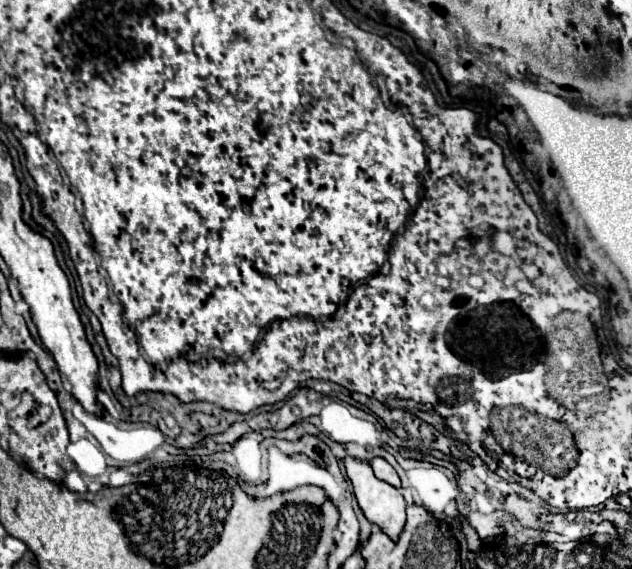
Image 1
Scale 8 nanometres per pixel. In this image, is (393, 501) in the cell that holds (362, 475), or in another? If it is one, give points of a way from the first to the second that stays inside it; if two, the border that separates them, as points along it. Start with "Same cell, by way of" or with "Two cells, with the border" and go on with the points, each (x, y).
Same cell, by way of (371, 495)

